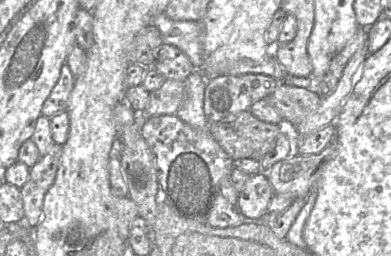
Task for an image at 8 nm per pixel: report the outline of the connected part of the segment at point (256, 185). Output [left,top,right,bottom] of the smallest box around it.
[237,173,274,220]

